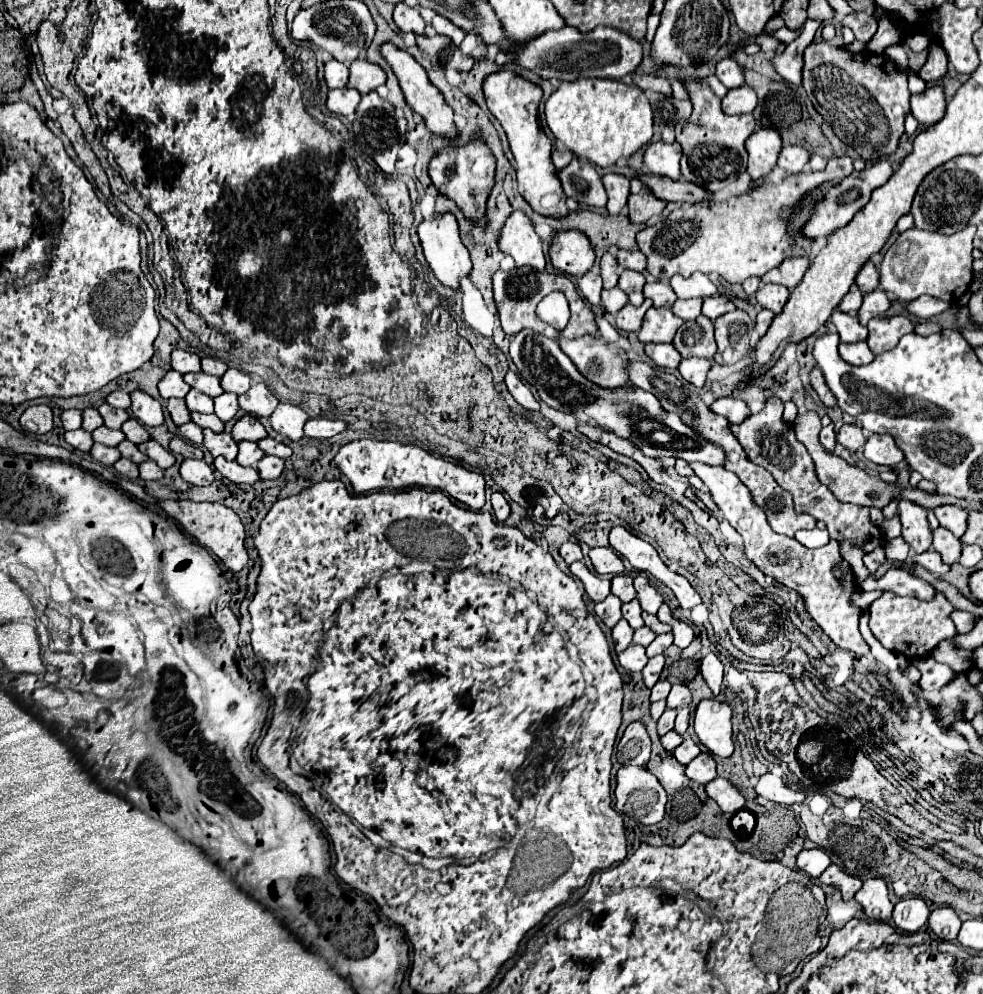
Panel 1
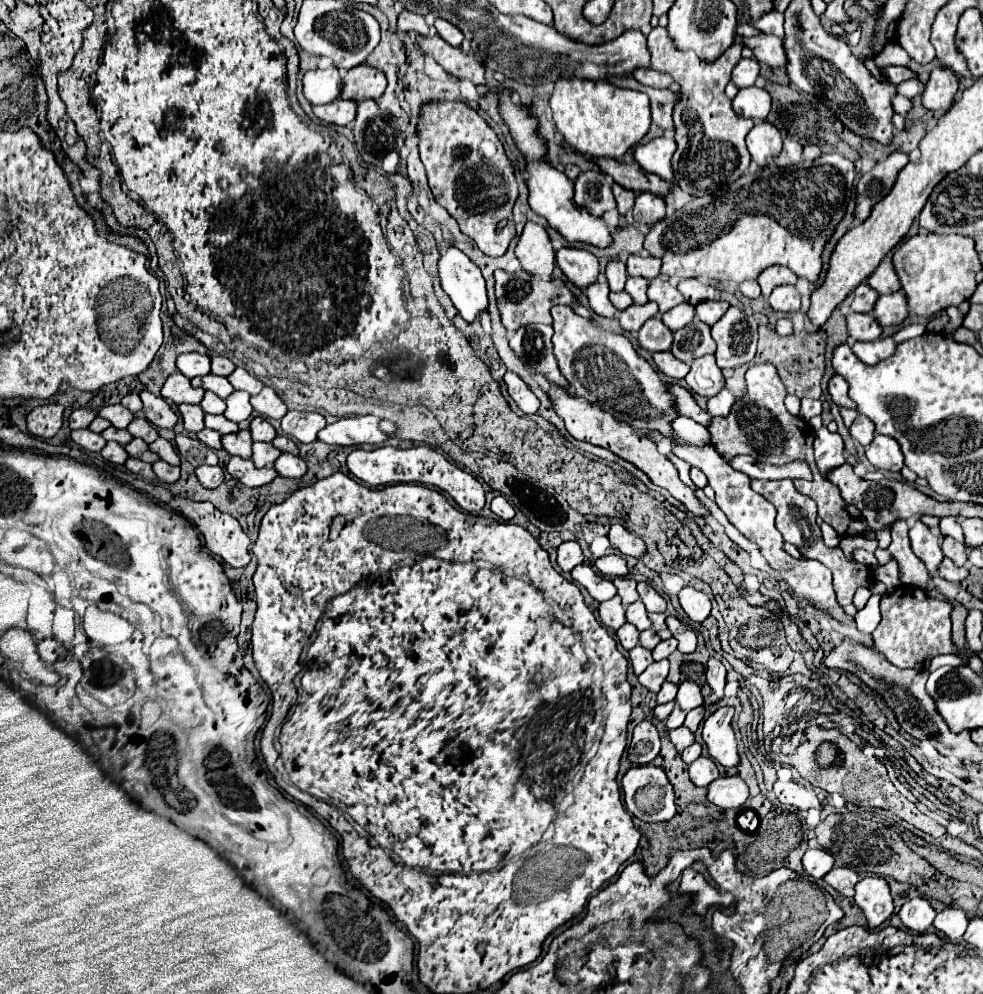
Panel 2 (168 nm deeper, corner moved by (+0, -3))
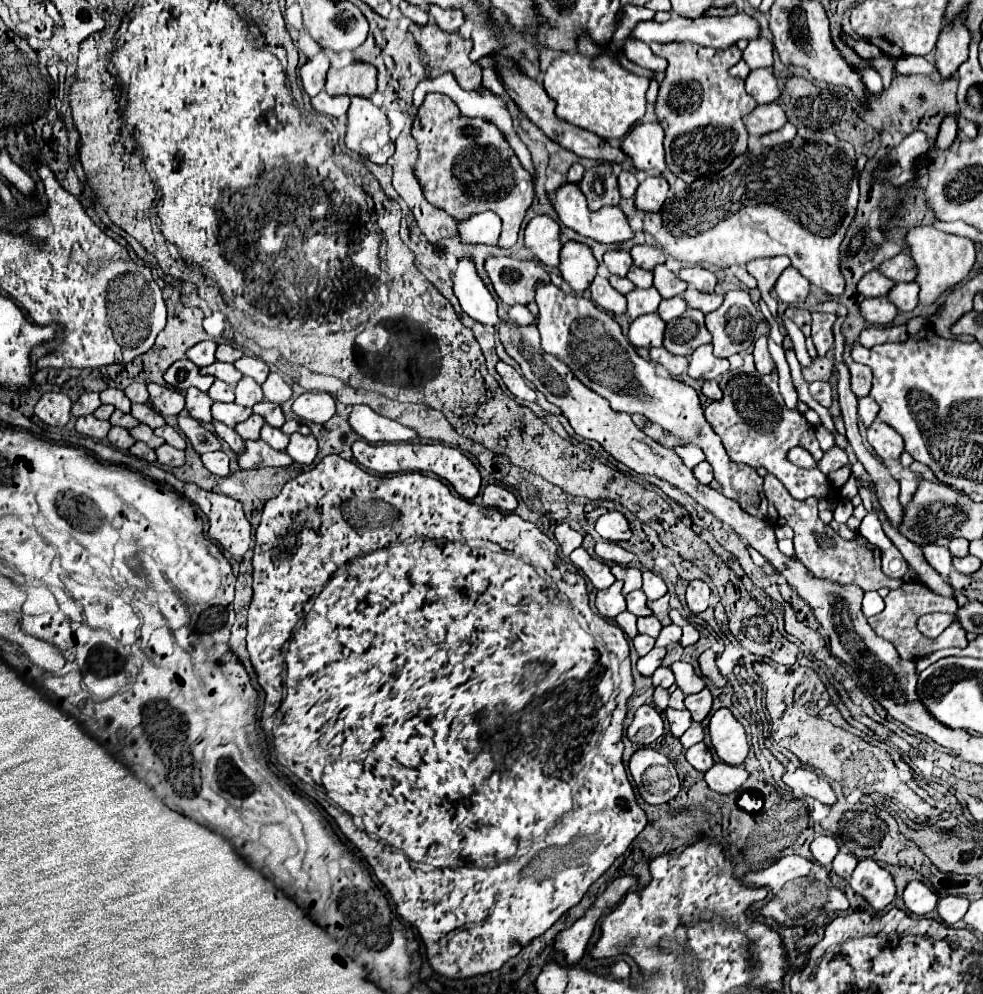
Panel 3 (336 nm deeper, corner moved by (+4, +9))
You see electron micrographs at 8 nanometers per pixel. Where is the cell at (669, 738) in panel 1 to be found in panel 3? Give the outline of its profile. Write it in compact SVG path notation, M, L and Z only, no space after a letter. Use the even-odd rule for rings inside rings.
M666 708L666 718L670 722L670 732L680 738L692 724L692 718L690 718L690 712L684 708L684 710L674 710L674 708Z

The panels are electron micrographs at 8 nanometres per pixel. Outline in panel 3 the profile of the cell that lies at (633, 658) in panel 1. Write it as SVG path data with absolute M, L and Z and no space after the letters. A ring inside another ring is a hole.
M638 634L634 638L634 648L636 648L638 656L644 656L644 654L648 654L654 648L654 638L646 636L646 634Z

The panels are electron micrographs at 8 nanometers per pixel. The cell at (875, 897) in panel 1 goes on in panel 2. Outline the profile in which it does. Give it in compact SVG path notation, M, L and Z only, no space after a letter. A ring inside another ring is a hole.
M862 878L856 884L854 900L864 912L870 928L878 928L894 912L890 886L884 878Z

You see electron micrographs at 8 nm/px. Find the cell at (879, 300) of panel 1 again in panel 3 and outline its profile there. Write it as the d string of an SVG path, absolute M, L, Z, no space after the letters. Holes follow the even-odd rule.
M898 282L896 288L890 290L888 300L896 304L900 312L910 312L918 306L918 290L920 286L916 282Z

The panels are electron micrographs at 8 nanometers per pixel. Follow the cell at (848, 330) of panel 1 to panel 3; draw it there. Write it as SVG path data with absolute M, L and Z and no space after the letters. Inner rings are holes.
M866 298L862 302L860 310L862 310L862 316L866 318L866 322L874 324L874 326L886 326L898 314L898 308L888 298Z

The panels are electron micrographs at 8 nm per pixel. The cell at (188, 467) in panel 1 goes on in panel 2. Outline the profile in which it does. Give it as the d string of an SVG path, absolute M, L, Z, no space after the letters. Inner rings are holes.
M198 466L196 478L204 488L218 488L224 482L224 472L220 466Z

